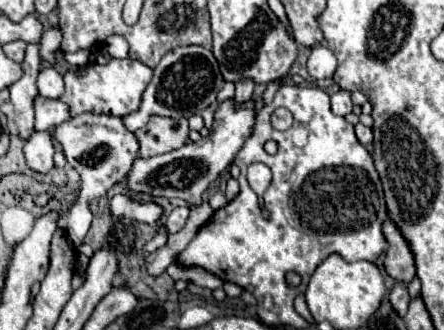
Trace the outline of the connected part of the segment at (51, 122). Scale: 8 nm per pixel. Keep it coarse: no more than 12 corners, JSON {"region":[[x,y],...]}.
{"region":[[35,98],[37,130],[51,130],[69,120],[61,100]]}

